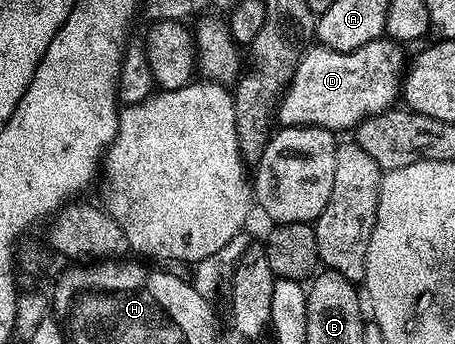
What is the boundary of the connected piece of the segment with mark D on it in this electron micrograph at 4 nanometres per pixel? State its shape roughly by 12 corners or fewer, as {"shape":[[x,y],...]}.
{"shape":[[389,39],[311,47],[277,106],[279,126],[353,130],[395,104]]}

